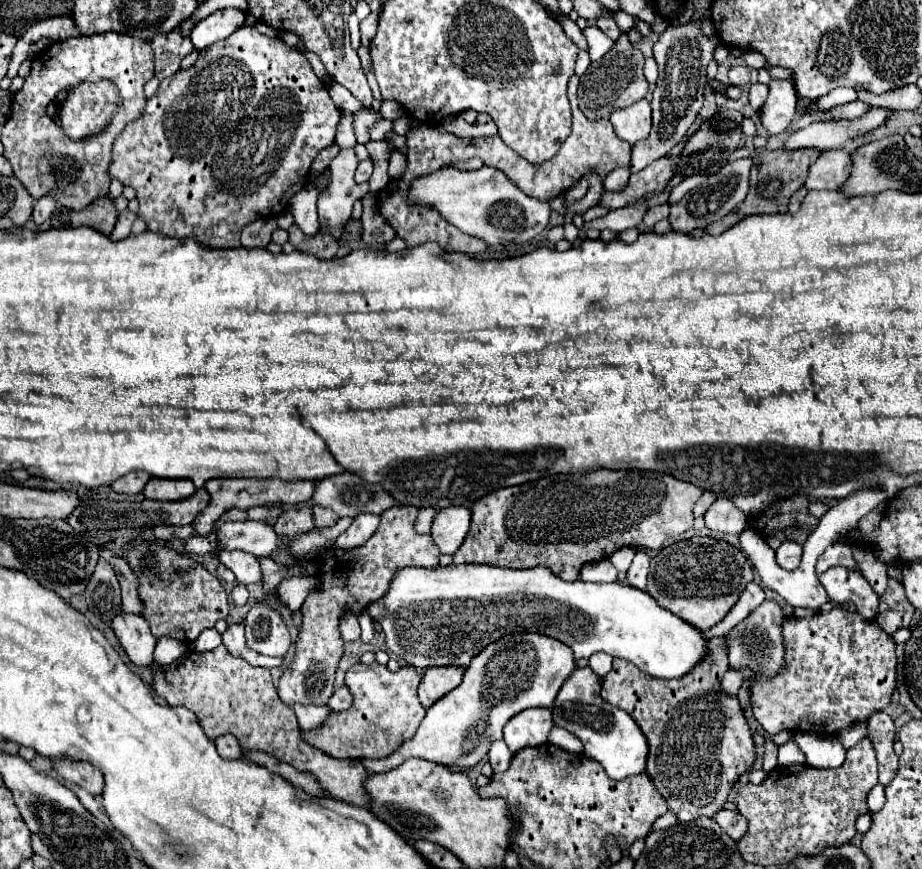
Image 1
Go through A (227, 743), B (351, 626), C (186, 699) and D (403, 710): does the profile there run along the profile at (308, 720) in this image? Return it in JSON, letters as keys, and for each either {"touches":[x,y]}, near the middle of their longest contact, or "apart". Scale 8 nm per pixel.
{"A":"apart","B":"apart","C":{"touches":[297,720]},"D":{"touches":[320,726]}}

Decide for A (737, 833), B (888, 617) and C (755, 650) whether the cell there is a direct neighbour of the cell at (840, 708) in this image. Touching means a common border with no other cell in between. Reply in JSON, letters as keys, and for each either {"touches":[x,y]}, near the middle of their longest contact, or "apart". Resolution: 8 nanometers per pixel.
{"A":"apart","B":{"touches":[881,627]},"C":{"touches":[784,657]}}

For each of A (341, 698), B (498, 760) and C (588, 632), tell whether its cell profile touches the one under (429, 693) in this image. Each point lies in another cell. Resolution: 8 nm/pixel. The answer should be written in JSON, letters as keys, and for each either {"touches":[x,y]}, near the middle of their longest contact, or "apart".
{"A":"apart","B":"apart","C":{"touches":[444,665]}}

